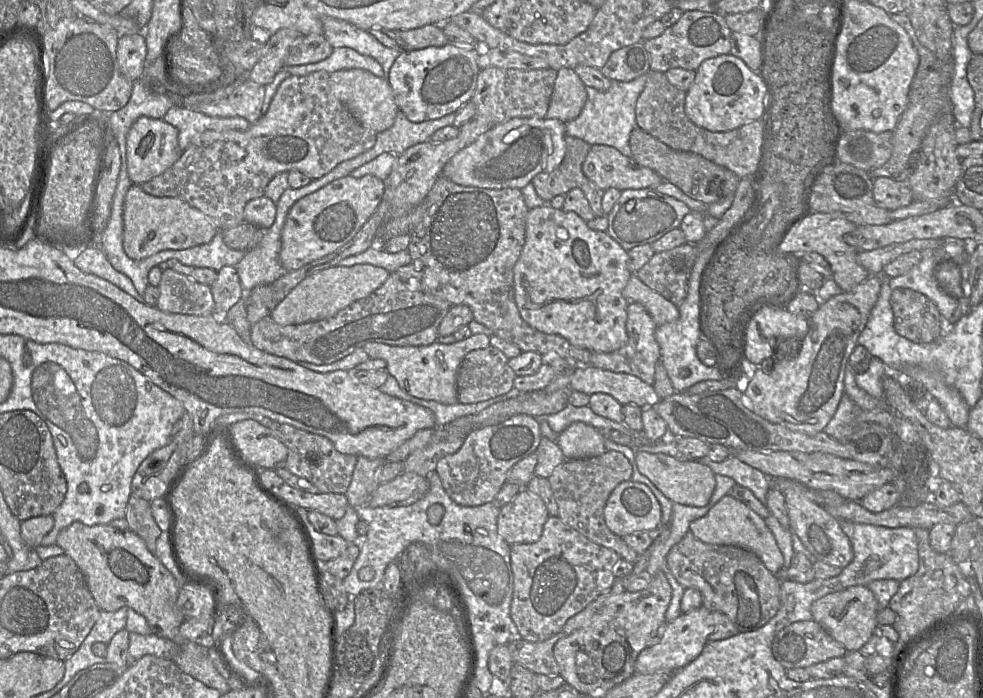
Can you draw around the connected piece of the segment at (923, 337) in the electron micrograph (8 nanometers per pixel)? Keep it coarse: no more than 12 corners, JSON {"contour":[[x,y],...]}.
{"contour":[[892,291],[896,332],[931,343],[945,320],[927,296]]}

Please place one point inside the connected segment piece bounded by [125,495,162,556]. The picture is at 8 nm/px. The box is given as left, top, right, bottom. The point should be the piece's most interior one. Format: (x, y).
(139, 517)

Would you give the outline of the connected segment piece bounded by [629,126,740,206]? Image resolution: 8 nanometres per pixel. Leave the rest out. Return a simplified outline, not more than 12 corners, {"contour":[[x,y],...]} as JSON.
{"contour":[[639,127],[631,158],[707,206],[734,196],[740,178],[676,151]]}

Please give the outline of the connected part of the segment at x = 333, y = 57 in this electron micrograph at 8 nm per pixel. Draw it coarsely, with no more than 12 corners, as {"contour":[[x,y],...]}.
{"contour":[[349,47],[334,48],[316,63],[284,65],[296,76],[317,71],[330,74],[344,69],[363,69],[384,77],[374,58]]}

